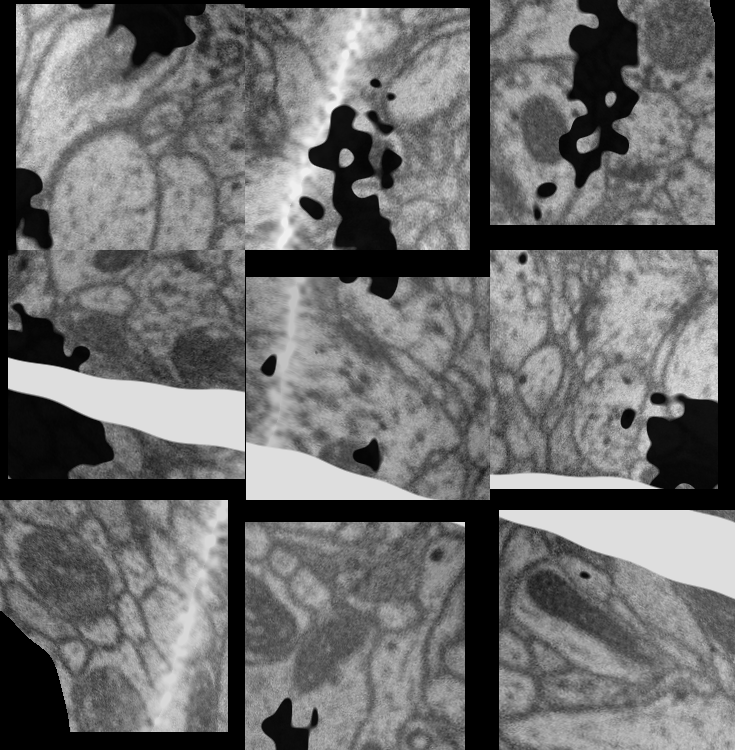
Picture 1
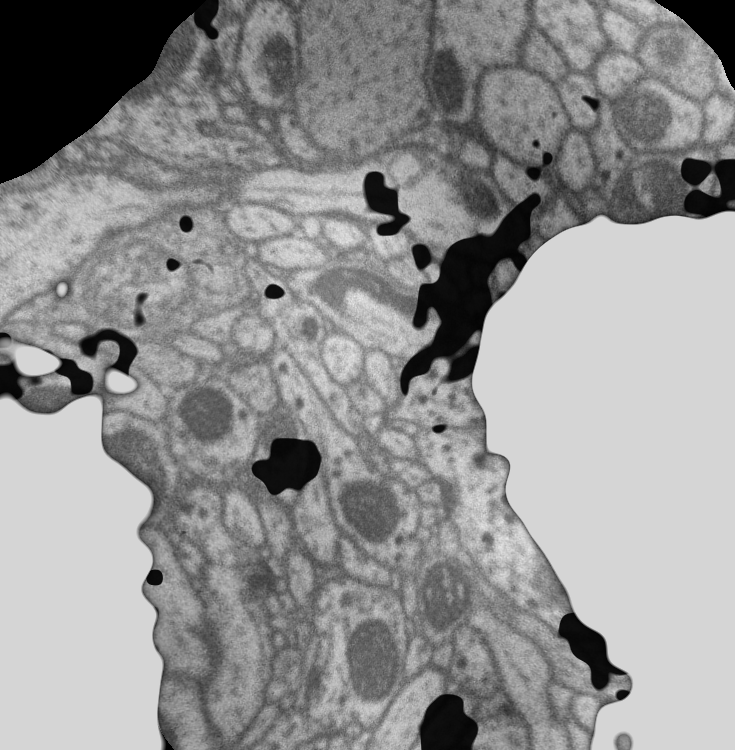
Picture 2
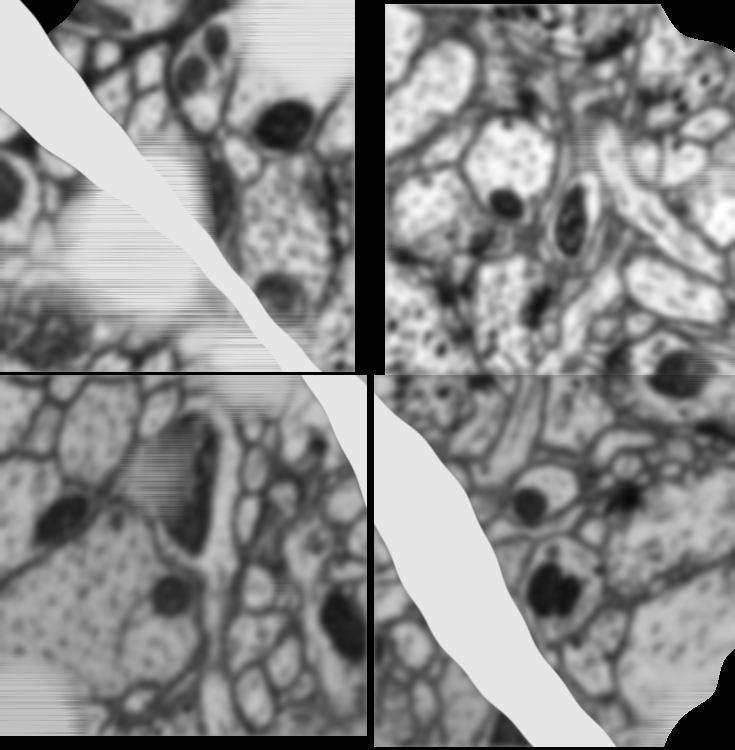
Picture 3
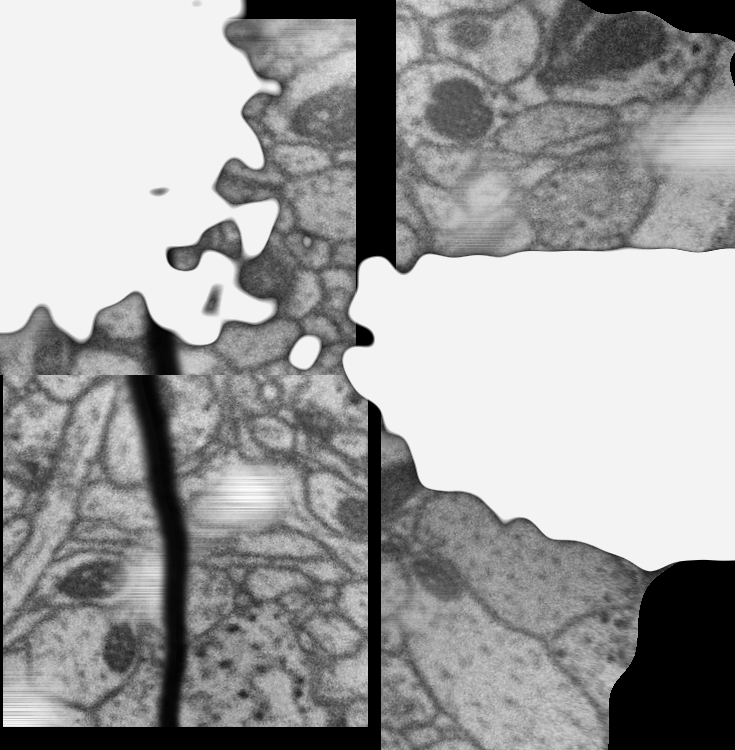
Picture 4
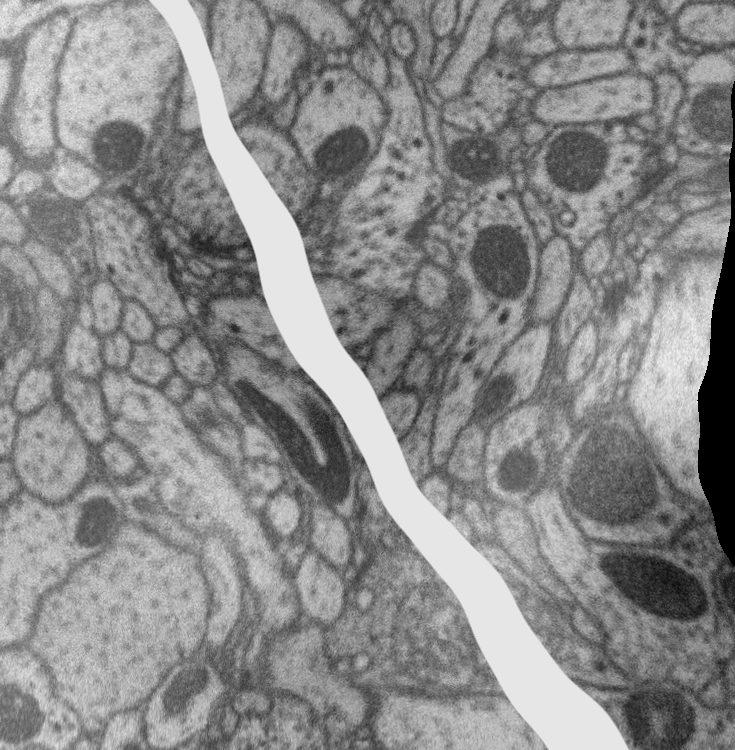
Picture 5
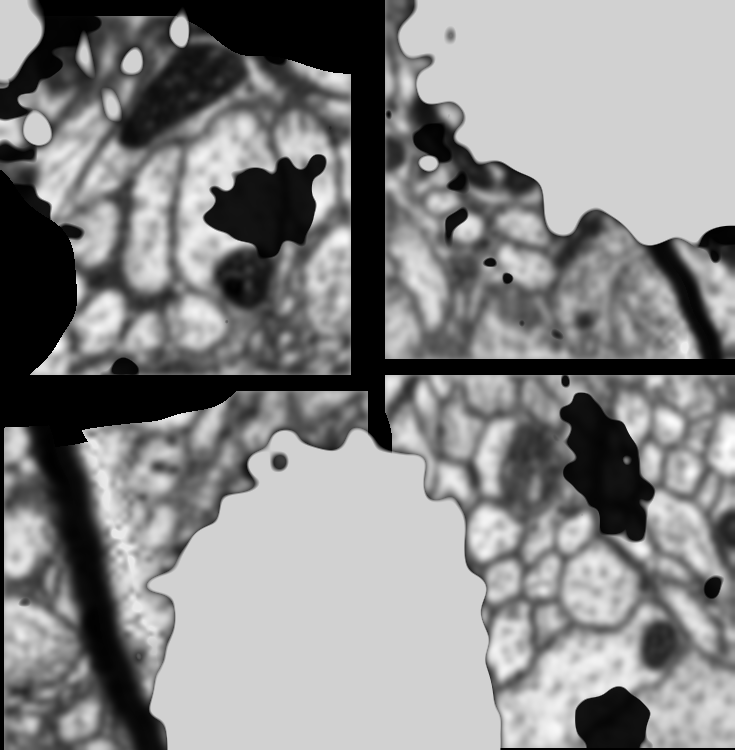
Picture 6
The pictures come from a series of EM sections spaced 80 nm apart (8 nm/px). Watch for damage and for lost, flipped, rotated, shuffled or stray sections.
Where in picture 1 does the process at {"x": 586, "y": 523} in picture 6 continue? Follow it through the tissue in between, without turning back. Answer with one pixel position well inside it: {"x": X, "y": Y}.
{"x": 137, "y": 570}

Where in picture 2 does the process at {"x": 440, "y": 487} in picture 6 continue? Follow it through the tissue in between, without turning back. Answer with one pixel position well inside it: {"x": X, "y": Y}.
{"x": 720, "y": 115}

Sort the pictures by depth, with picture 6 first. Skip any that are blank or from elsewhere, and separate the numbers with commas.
6, 5, 2, 4, 3, 1

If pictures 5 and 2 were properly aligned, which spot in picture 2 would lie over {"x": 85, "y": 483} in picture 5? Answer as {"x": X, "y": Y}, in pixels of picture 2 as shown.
{"x": 478, "y": 118}

